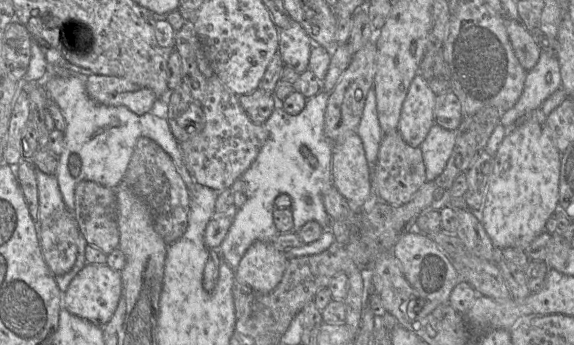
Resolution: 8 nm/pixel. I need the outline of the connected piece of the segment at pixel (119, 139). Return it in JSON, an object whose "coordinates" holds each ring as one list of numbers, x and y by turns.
{"coordinates":[[48,75,43,80,43,86,50,100,60,108,66,122,64,150,59,156,56,177,68,210,74,211,75,189,81,181,93,181,115,189,123,181,135,145,141,137,152,139,171,157,190,193,196,182,184,164,179,143,166,118,151,112,137,115,125,106,99,104,87,94,85,78,81,76]]}

